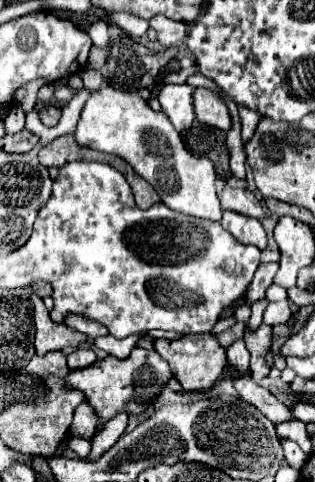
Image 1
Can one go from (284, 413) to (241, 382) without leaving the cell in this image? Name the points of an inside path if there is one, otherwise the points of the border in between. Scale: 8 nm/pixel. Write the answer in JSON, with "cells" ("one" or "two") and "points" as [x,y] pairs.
{"cells":"one","points":[[269,409]]}

